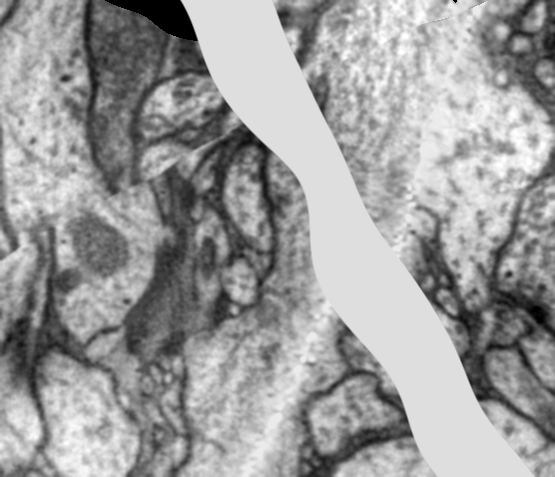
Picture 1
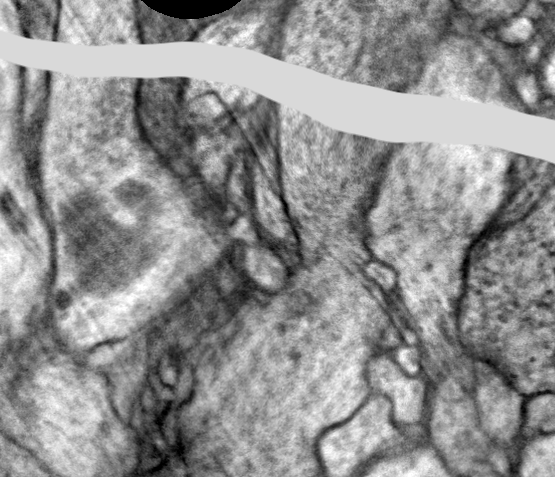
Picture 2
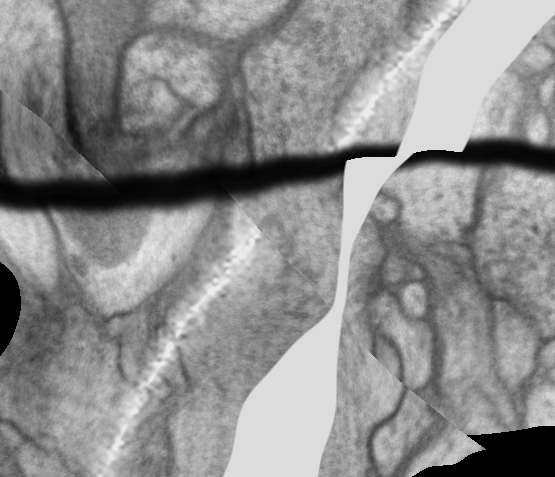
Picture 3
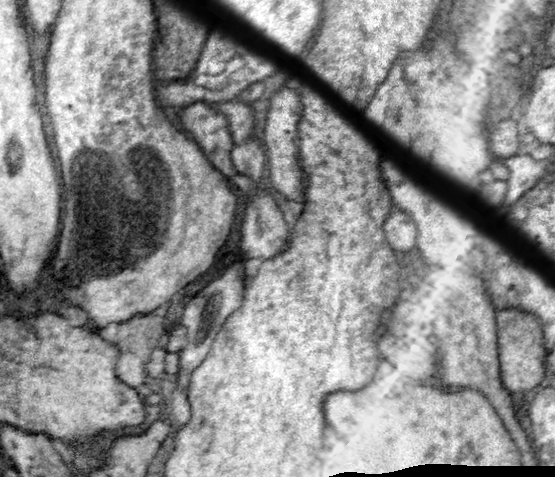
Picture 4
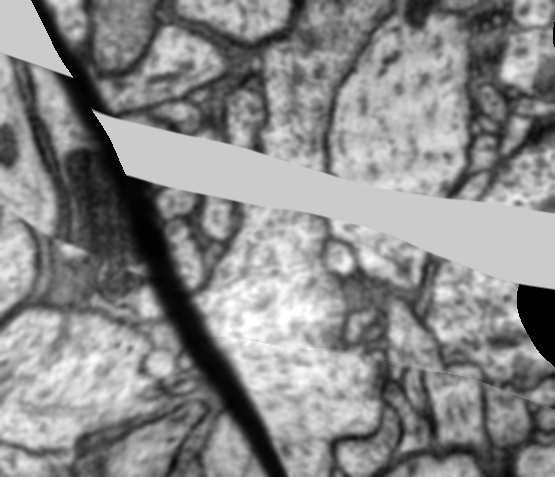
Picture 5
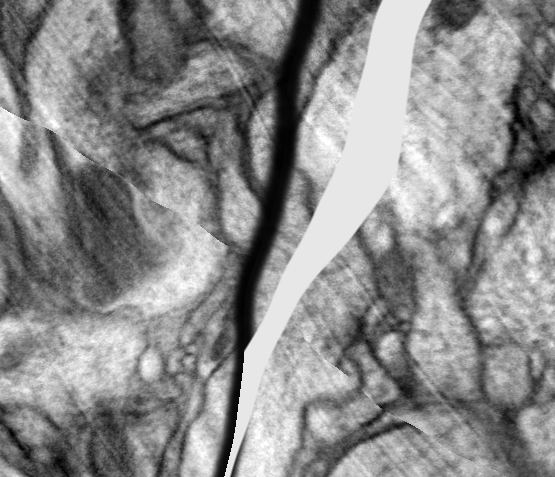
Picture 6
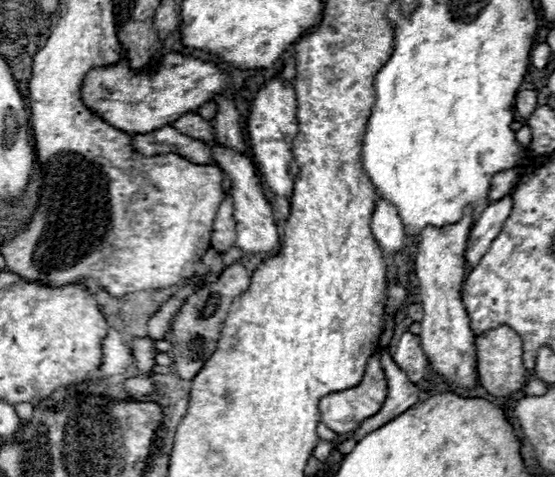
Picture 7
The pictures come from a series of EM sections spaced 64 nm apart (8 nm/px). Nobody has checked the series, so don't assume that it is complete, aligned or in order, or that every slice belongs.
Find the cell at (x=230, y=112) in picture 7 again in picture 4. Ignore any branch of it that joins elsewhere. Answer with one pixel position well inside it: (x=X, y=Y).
(x=249, y=160)

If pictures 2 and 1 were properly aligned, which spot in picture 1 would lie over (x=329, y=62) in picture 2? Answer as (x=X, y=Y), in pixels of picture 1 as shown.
(x=367, y=83)

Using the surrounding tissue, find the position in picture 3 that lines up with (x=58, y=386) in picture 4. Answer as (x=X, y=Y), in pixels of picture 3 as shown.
(x=71, y=377)

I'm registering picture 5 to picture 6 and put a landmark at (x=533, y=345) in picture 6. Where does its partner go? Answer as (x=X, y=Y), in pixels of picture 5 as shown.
(x=487, y=359)

